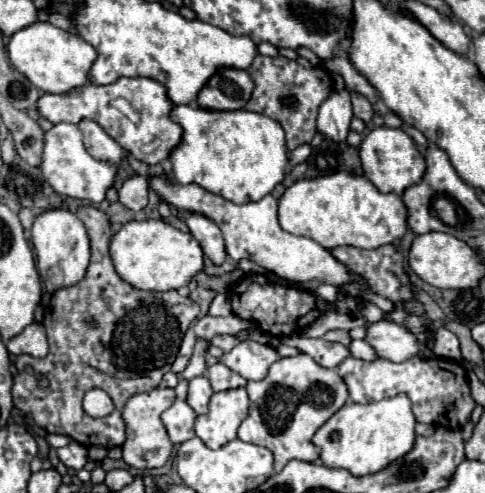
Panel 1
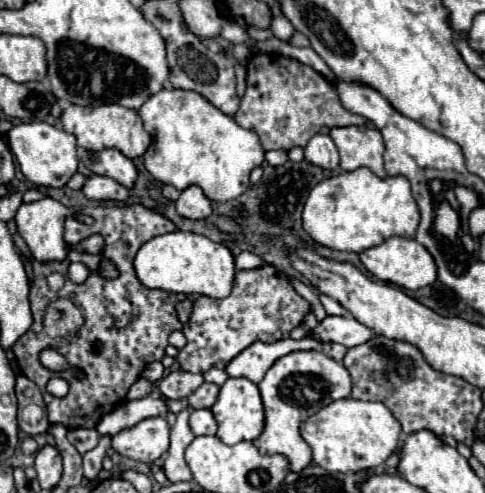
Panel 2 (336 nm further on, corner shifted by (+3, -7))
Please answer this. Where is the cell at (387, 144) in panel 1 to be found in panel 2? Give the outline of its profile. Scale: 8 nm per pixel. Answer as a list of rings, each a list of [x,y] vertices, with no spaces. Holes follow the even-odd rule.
[[[331,127],[329,137],[335,141],[341,155],[341,169],[355,171],[369,167],[377,177],[385,177],[383,169],[383,137],[377,129],[367,127]]]

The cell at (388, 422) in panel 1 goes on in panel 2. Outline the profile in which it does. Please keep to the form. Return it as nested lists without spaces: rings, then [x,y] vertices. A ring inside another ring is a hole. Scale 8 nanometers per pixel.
[[[353,397],[333,401],[301,423],[301,437],[313,451],[313,463],[327,471],[357,473],[361,469],[379,469],[399,447],[401,423],[377,401],[357,401]]]

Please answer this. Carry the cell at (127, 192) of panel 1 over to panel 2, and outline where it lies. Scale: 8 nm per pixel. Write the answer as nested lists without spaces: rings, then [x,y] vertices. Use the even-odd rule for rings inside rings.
[[[103,175],[87,177],[81,191],[91,201],[93,199],[95,201],[125,201],[127,199],[127,189],[121,183],[117,183],[115,179],[109,179]]]

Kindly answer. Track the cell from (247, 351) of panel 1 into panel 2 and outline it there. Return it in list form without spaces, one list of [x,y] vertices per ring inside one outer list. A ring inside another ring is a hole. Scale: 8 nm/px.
[[[303,337],[303,339],[297,339],[297,341],[295,339],[281,339],[281,341],[275,341],[275,343],[257,341],[253,345],[249,345],[245,351],[241,351],[233,361],[229,361],[225,371],[229,373],[229,377],[247,377],[253,383],[259,383],[265,377],[267,369],[279,357],[283,357],[291,351],[320,351],[322,349],[322,343],[309,337]]]

